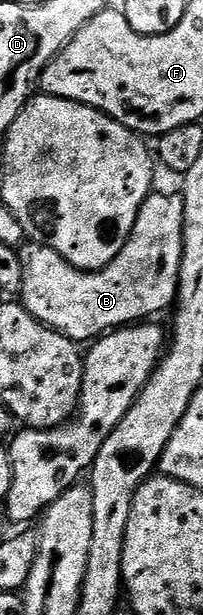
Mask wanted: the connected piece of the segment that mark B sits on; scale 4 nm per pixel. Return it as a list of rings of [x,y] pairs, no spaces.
[[[153,192],[149,194],[148,199],[142,204],[142,208],[138,212],[138,220],[134,224],[134,228],[130,232],[130,236],[126,240],[126,244],[122,248],[122,252],[118,252],[118,256],[106,268],[101,270],[82,270],[74,268],[62,256],[58,256],[58,252],[54,252],[54,248],[46,248],[40,242],[31,240],[25,241],[24,245],[19,247],[20,259],[22,260],[22,288],[18,295],[19,301],[25,306],[33,316],[35,316],[42,324],[46,324],[51,330],[58,331],[62,336],[66,336],[72,342],[77,344],[88,344],[93,340],[126,326],[139,323],[141,320],[148,320],[151,314],[160,314],[164,309],[171,307],[176,300],[176,289],[178,288],[178,280],[180,279],[180,265],[182,264],[182,248],[184,247],[184,200],[179,193],[176,194],[159,194]]]

